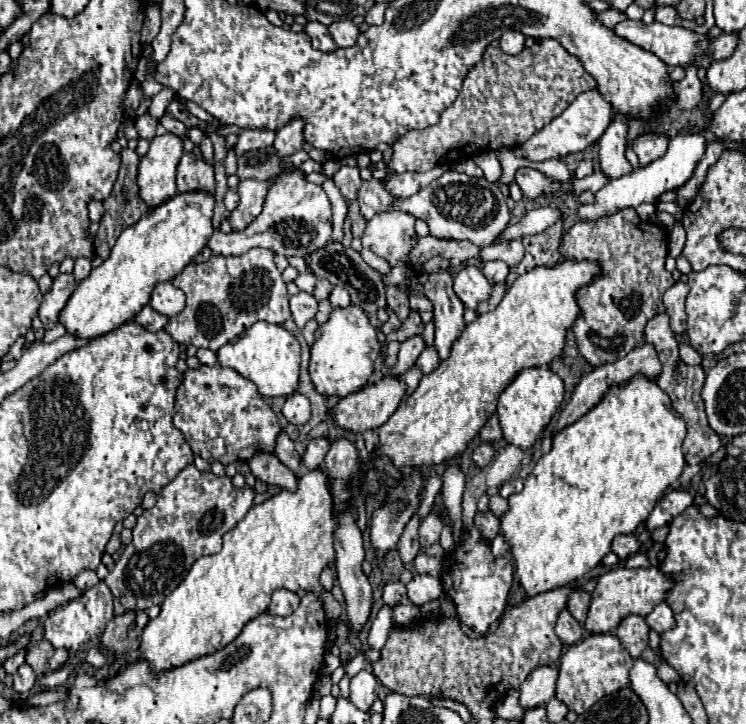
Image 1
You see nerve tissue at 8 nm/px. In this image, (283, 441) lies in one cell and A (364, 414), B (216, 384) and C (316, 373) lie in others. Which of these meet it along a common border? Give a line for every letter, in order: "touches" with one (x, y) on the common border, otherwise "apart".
A: apart
B: touches (275, 441)
C: apart

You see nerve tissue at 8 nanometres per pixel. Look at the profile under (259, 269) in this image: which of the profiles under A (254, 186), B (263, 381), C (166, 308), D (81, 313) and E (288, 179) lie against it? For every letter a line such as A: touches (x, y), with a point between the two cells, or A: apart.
A: apart
B: touches (246, 330)
C: touches (184, 295)
D: touches (181, 271)
E: touches (245, 253)

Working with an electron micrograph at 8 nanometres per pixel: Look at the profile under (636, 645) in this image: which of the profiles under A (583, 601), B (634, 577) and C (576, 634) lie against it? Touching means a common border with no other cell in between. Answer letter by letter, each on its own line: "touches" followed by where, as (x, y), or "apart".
A: apart
B: touches (625, 617)
C: apart

